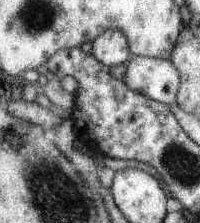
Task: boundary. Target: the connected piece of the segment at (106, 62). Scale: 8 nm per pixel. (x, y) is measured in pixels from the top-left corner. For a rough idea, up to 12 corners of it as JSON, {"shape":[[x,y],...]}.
{"shape":[[106,30],[91,54],[107,68],[132,56],[122,30]]}

